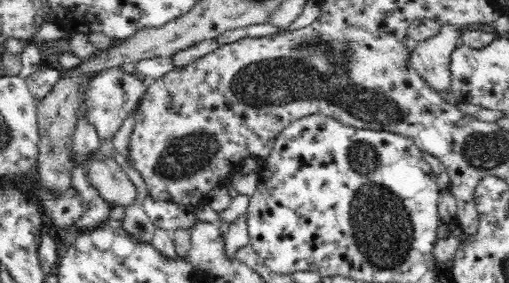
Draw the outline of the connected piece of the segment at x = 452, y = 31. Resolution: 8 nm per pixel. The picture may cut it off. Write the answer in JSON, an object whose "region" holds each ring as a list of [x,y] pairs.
{"region":[[[443,26],[437,37],[429,40],[418,41],[417,47],[411,52],[411,67],[416,73],[427,82],[429,87],[437,92],[450,91],[452,86],[452,72],[450,71],[450,60],[452,50],[455,49],[456,42],[461,36],[461,32],[467,28]]]}

